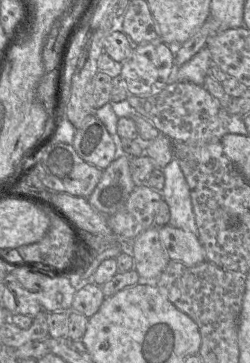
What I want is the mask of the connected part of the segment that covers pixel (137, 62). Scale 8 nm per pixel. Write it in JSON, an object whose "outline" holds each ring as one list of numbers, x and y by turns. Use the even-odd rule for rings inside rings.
{"outline":[[159,40,133,46,131,55,121,63,121,77,129,95,150,96,160,92,173,79,174,54,166,43]]}

